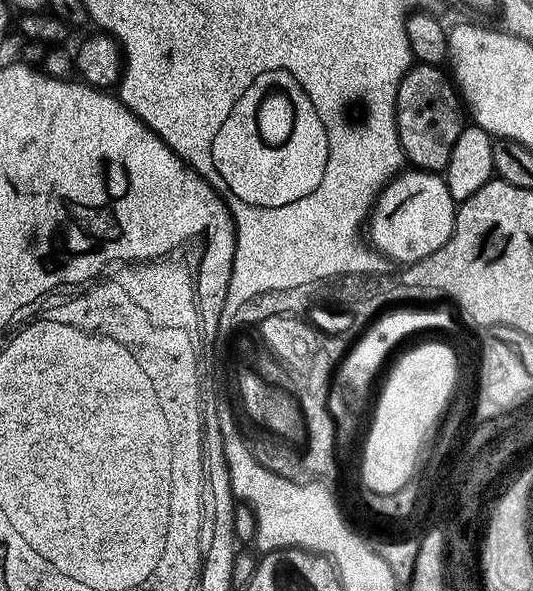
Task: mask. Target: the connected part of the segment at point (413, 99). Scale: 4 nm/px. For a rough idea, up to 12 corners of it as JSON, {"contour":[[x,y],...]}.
{"contour":[[434,64],[399,83],[398,139],[416,170],[446,170],[467,126]]}

